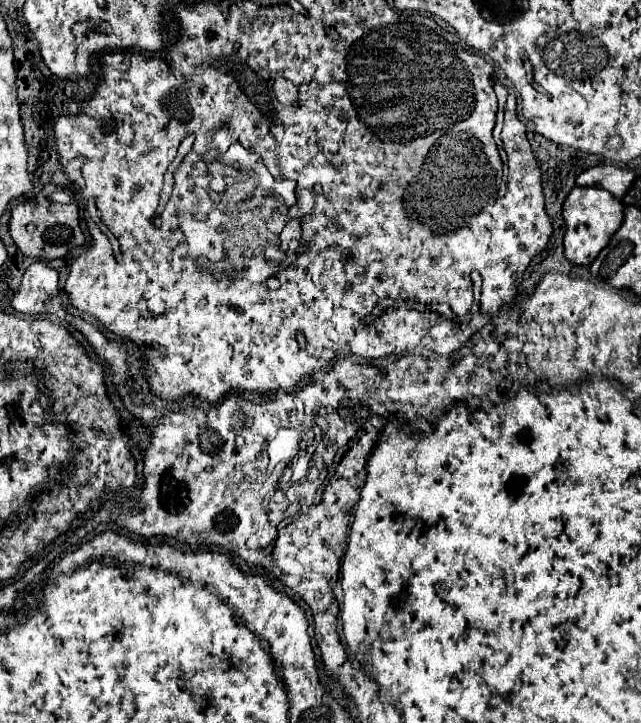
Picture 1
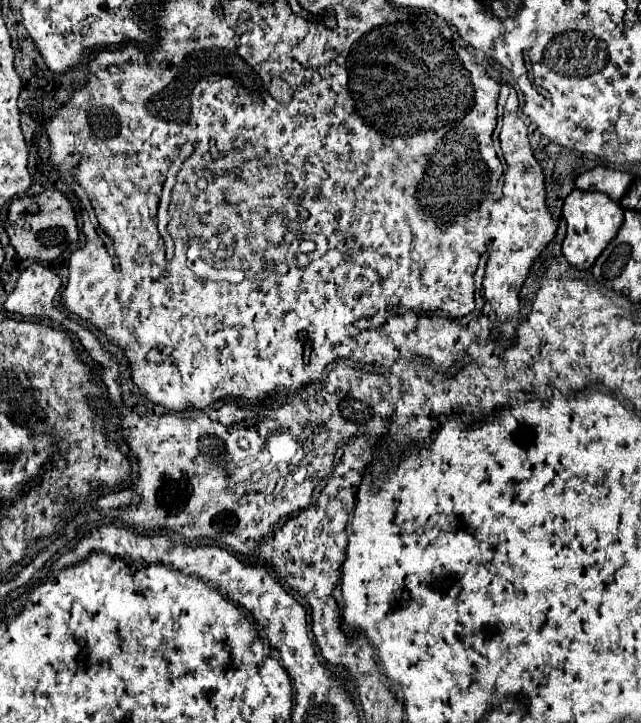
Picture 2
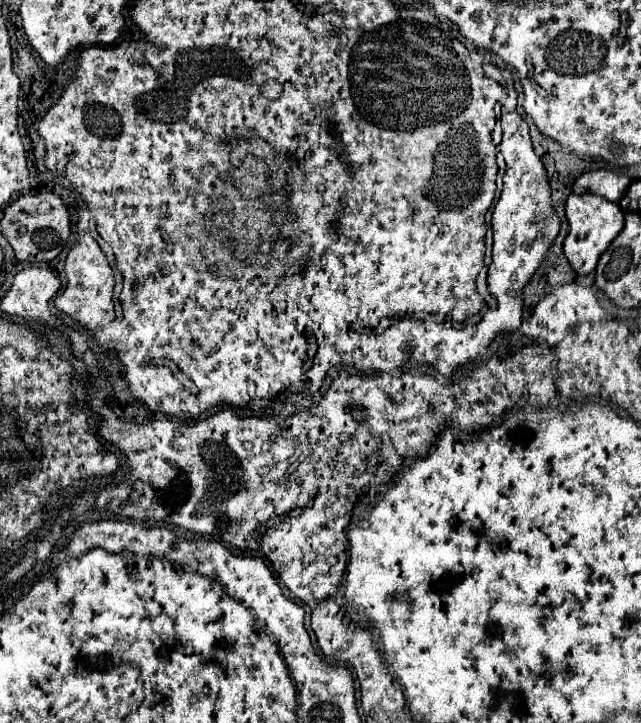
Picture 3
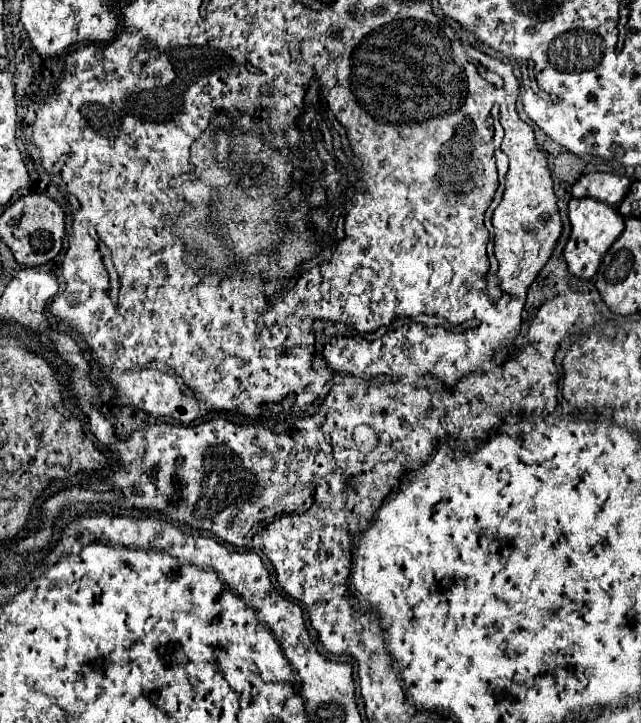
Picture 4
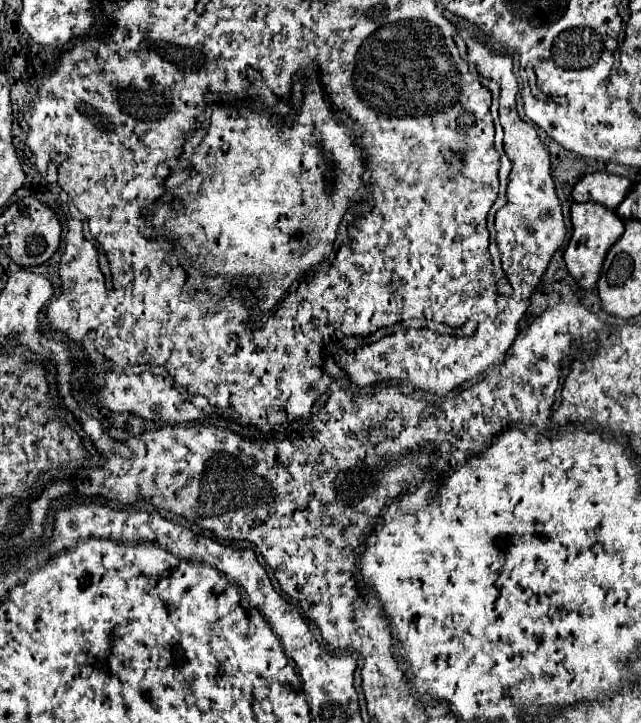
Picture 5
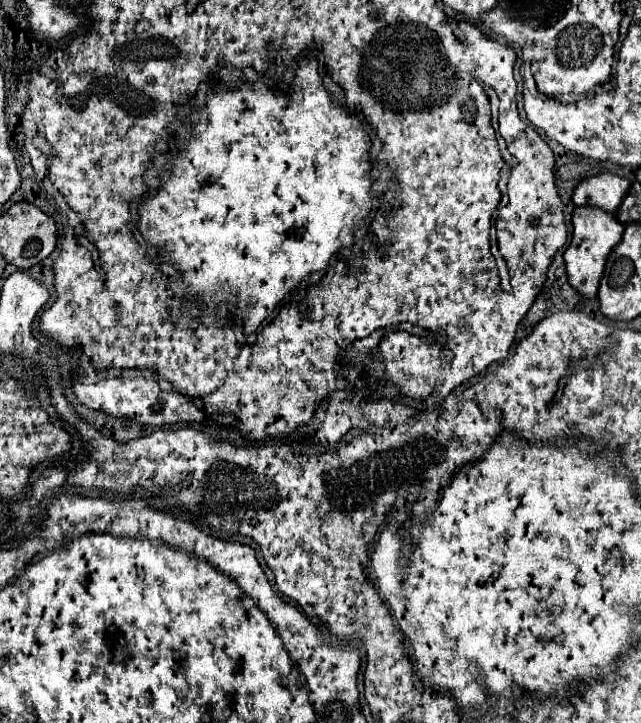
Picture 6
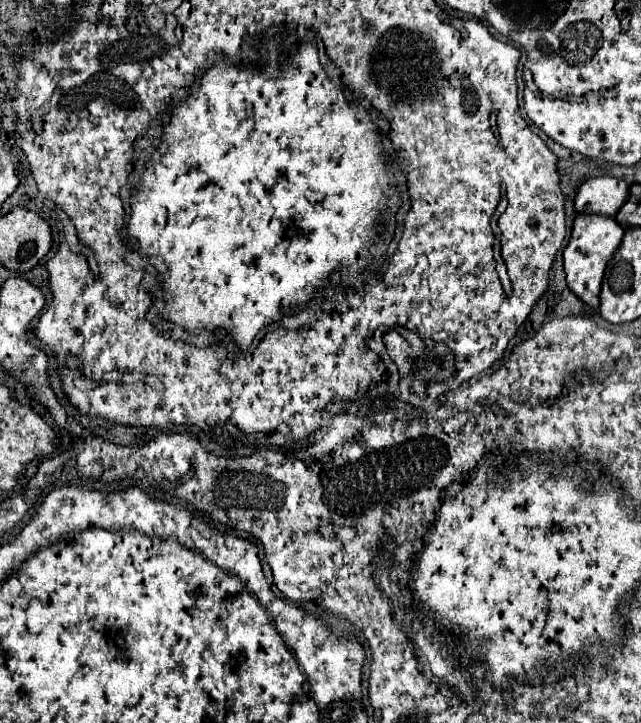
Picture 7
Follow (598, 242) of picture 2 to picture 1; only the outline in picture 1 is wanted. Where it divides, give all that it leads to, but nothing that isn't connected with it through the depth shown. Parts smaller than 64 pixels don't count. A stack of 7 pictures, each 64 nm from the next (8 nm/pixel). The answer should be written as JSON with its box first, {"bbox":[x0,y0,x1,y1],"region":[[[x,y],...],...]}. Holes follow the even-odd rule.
{"bbox":[562,186,624,266],"region":[[[576,186],[568,194],[562,206],[562,216],[566,222],[566,234],[564,234],[564,252],[566,258],[572,264],[584,264],[590,266],[594,258],[600,254],[600,250],[608,244],[612,234],[620,228],[622,224],[622,214],[624,204],[610,196],[604,188],[586,188],[586,186]]]}

